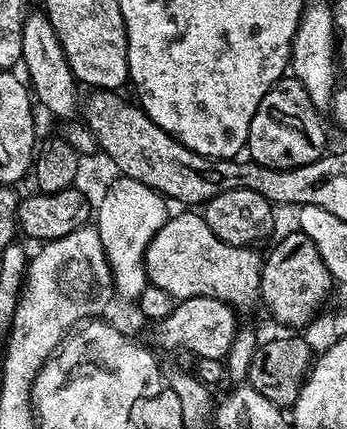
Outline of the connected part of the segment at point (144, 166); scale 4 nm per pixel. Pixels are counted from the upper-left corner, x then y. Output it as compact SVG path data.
M96 89L91 94L82 107L83 122L97 138L99 150L109 155L121 176L140 181L169 200L184 203L180 205L203 205L218 193L242 187L242 175L240 179L228 177L228 167L236 164L235 158L209 157L186 149L173 135L152 122L140 106L124 103L120 93Z

